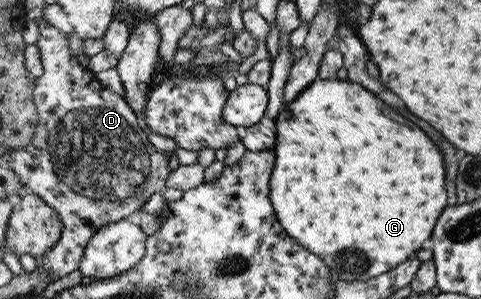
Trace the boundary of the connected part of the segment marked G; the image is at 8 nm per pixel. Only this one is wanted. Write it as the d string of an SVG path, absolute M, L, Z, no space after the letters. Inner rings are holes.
M336 77L330 79L316 79L305 88L292 104L283 106L276 117L274 132L276 136L276 166L270 177L270 202L274 207L276 218L280 226L298 244L314 252L331 269L331 273L346 281L365 281L399 267L401 263L414 256L422 246L424 240L431 238L438 218L443 210L450 206L448 190L444 190L444 160L438 150L438 146L416 126L416 124L400 124L384 114L386 106L380 98L370 94L366 88L362 88L356 81L344 82L344 79Z

